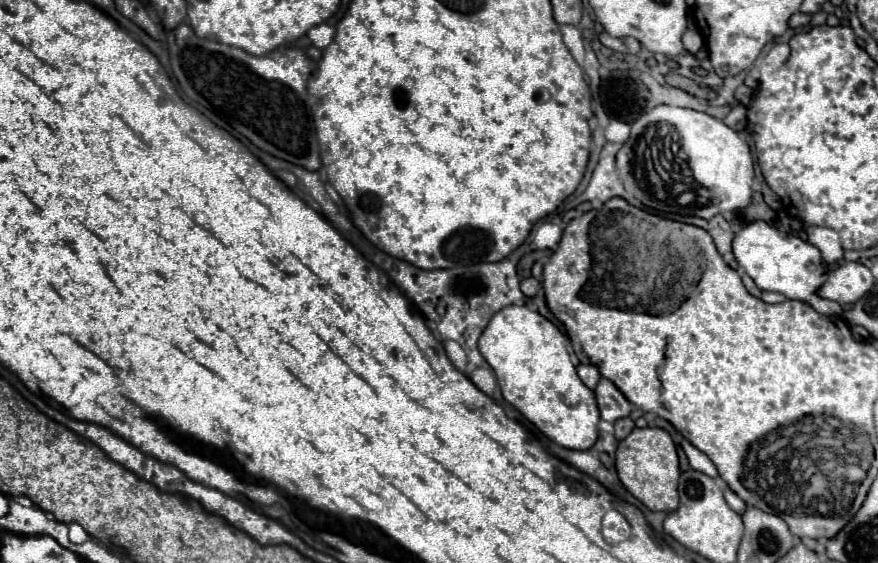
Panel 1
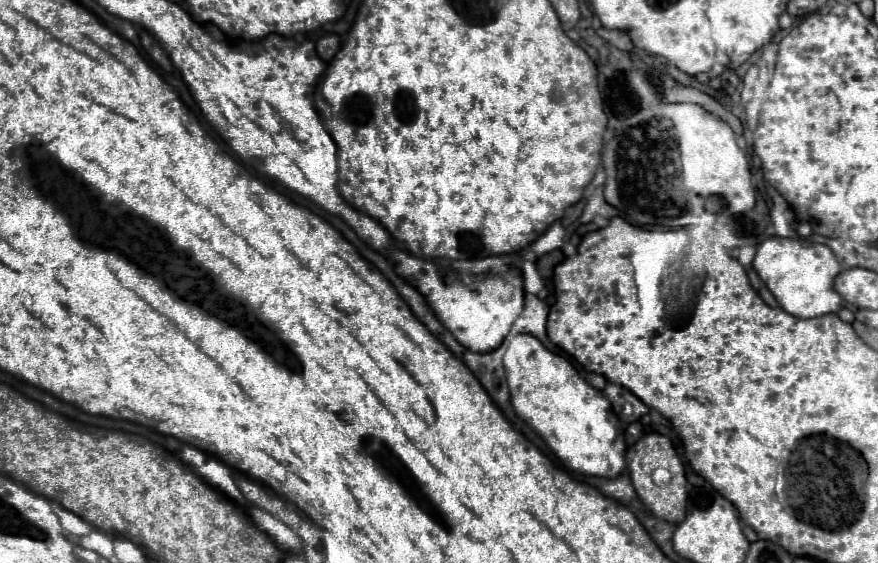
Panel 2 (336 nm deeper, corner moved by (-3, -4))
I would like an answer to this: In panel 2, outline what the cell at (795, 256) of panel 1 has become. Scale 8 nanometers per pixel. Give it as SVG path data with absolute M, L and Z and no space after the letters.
M768 237L758 245L752 267L756 269L758 277L766 283L766 287L772 291L780 307L794 317L812 319L828 313L838 313L842 307L842 297L832 287L834 277L840 273L840 263L826 245L810 241L804 243L798 239Z

